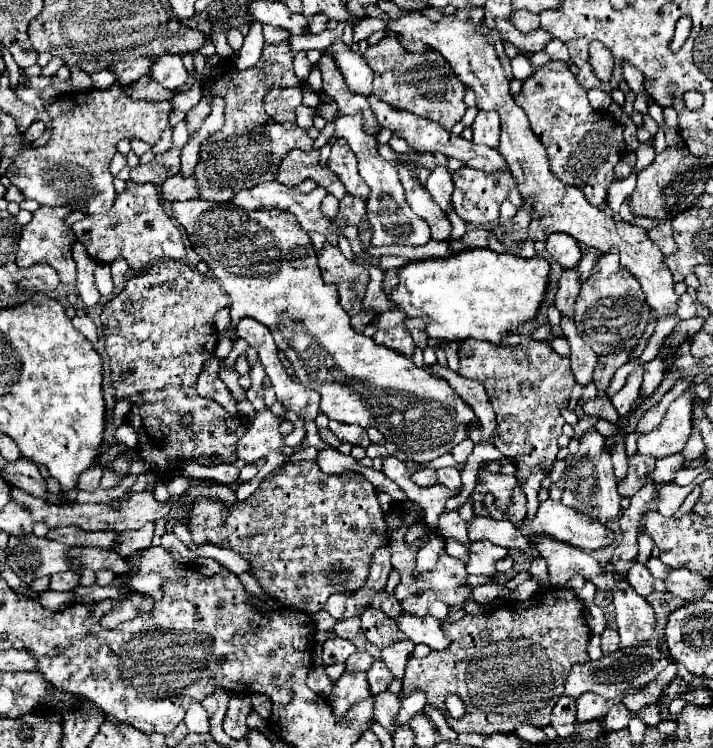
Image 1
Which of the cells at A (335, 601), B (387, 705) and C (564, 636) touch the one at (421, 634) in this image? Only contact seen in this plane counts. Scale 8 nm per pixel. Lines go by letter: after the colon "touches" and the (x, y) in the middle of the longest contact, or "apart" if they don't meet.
A: apart
B: apart
C: touches (447, 636)

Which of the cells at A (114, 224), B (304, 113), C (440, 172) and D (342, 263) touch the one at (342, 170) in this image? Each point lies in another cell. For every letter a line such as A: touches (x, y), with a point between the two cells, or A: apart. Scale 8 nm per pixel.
A: apart
B: apart
C: apart
D: apart

